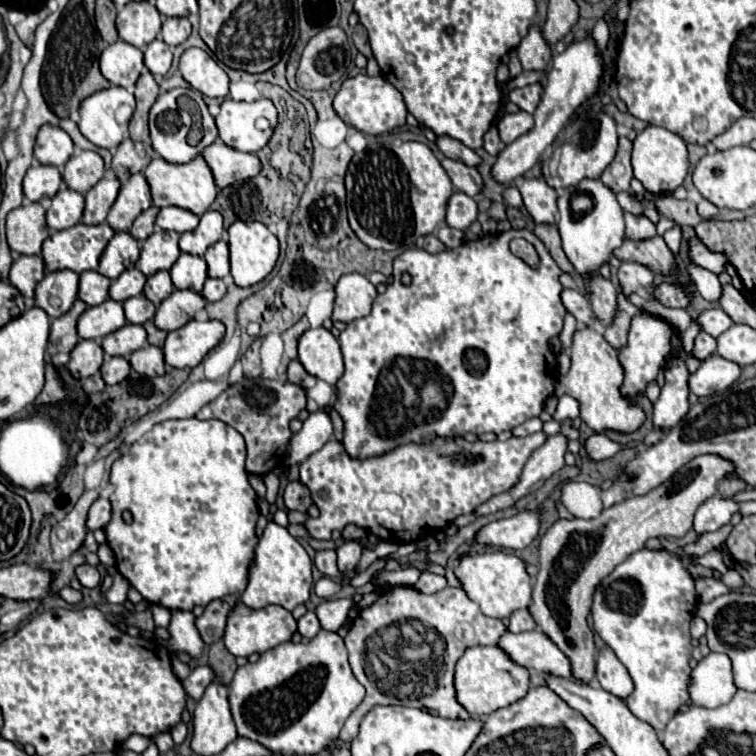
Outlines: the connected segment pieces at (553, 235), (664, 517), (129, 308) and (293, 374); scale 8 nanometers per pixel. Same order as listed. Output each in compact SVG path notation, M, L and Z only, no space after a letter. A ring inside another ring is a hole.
M539 224L535 228L535 236L545 244L545 248L549 250L549 254L553 256L553 260L557 262L557 266L563 272L569 272L575 278L575 272L571 272L571 262L567 260L563 248L561 248L561 240L559 240L559 232L557 226L549 226L549 224Z
M701 454L695 456L691 462L687 462L673 478L669 478L667 482L663 482L661 486L657 486L655 490L651 490L645 496L631 496L621 504L615 504L611 508L605 508L601 512L599 518L593 520L581 520L581 518L573 518L573 520L557 520L541 538L541 548L539 548L539 574L535 578L535 590L533 590L533 600L529 606L529 612L533 616L533 620L537 622L537 626L543 630L543 634L557 644L557 648L571 660L571 674L577 682L581 684L589 684L595 678L595 642L593 642L593 632L587 624L587 616L591 612L591 596L595 586L601 582L601 578L605 578L607 574L611 574L611 570L623 562L629 554L637 552L643 548L643 544L651 538L679 538L683 536L687 530L691 530L693 526L693 514L695 510L709 500L715 492L717 492L717 482L723 480L725 476L735 474L735 464L727 458L721 458L717 454ZM571 548L575 552L581 548L583 558L577 554L573 566L575 566L575 574L571 576L571 570L563 570L561 566L561 556L563 554L571 554Z
M143 294L135 298L127 298L123 302L123 308L125 308L125 318L131 324L143 324L155 316L155 304L149 302Z
M293 360L293 362L289 364L289 372L287 372L287 374L289 374L289 380L291 380L293 384L303 386L305 390L309 390L311 386L315 386L315 382L317 382L315 376L307 374L307 370L301 366L299 360Z

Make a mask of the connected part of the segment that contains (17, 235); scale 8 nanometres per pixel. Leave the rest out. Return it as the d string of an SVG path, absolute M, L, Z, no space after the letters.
M41 204L19 206L7 214L7 244L17 254L39 254L43 240L49 236L45 222L45 208Z

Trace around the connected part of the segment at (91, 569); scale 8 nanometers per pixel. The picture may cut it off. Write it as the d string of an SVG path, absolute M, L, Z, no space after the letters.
M81 564L81 566L77 568L77 578L79 578L79 582L81 582L85 588L95 588L95 586L99 584L99 580L101 580L97 568L95 568L95 566L89 566L89 564Z

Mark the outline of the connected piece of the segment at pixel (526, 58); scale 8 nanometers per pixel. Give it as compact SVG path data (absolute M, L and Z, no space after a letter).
M531 26L529 34L521 40L517 52L519 52L519 60L523 64L523 70L547 72L547 68L551 64L551 48L543 40L539 26Z

